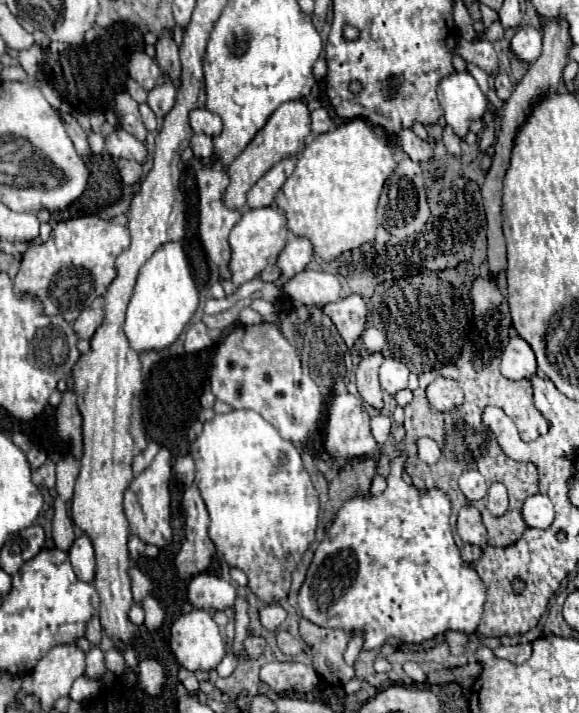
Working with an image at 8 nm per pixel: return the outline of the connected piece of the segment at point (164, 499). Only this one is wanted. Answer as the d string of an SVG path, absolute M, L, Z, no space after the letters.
M160 448L152 464L136 476L124 492L124 512L130 522L130 532L136 534L144 544L154 544L164 548L172 540L170 528L170 478L172 478L172 454Z

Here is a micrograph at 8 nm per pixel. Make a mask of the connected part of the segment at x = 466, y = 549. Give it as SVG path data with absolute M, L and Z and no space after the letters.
M458 542L458 548L460 548L460 552L462 552L462 558L464 558L464 562L468 562L468 564L476 562L476 560L482 556L482 548L478 548L478 546L472 546L472 544Z

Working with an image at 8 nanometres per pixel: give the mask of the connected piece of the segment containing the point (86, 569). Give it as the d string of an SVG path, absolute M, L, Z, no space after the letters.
M88 536L76 538L68 550L68 556L76 576L82 582L92 582L94 580L94 548L90 538Z

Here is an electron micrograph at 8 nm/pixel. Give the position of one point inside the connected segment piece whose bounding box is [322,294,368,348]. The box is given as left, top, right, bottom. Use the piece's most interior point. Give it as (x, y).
(349, 315)

